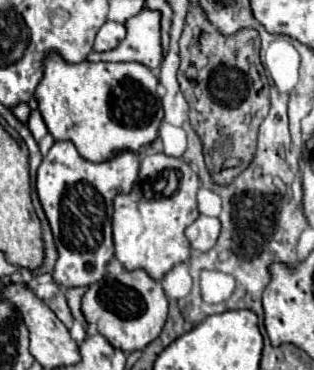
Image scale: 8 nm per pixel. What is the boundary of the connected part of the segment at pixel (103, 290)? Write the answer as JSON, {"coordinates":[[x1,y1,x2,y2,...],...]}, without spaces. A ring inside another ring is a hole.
{"coordinates":[[123,271,121,275,105,275,101,281,93,283,87,293,81,299,81,313,89,325,95,325,97,331,115,347,121,351,139,351,145,349,151,341,155,341,167,321,167,297,163,293,161,281,151,279,145,271]]}

